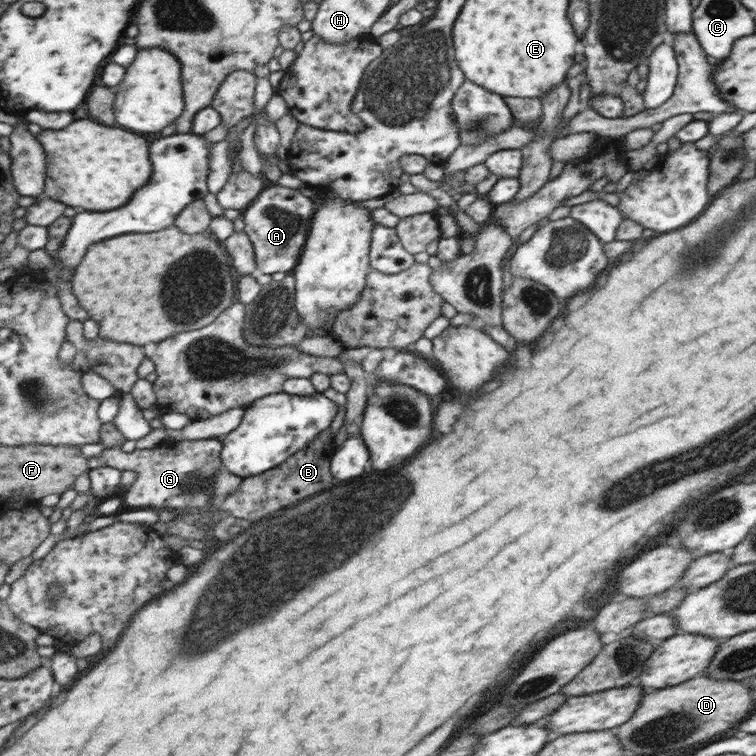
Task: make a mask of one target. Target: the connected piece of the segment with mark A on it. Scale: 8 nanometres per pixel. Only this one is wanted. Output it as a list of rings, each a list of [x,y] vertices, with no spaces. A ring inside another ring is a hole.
[[[275,184],[262,190],[252,204],[247,205],[241,214],[243,218],[243,232],[249,236],[253,244],[254,258],[257,261],[257,273],[275,274],[287,272],[298,264],[297,258],[302,254],[303,242],[306,242],[310,231],[309,220],[313,220],[313,202],[309,197],[301,196],[297,189],[291,189]]]

